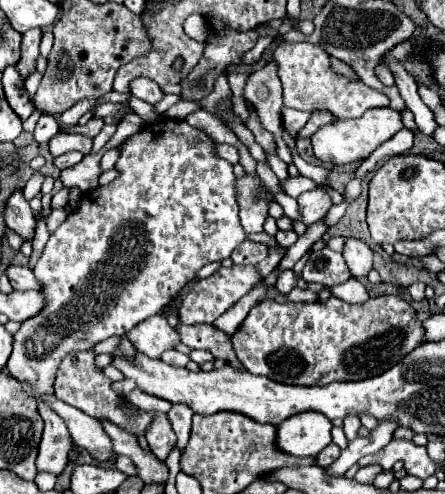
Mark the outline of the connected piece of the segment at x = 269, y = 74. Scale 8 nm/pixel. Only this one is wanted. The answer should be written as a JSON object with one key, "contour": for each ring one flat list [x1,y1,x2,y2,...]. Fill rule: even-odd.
{"contour":[[274,60,250,74,246,86,244,86,244,98,254,104,260,124,266,126,266,130,272,134,276,142,276,154,286,162,292,164,292,150,288,148,286,140,282,138,282,86,276,76,276,64]]}

